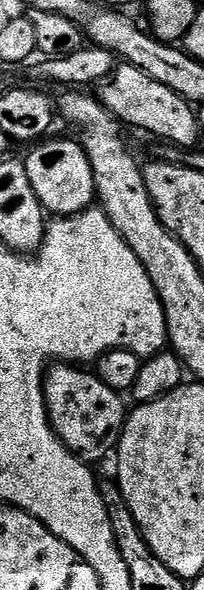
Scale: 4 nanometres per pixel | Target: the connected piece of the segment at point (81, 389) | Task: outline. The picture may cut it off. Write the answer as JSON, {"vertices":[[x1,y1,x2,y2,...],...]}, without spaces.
{"vertices":[[52,364,44,375,44,403,48,405,48,423,81,462,97,464,120,445,126,409,121,391,111,390,95,372,72,364]]}

